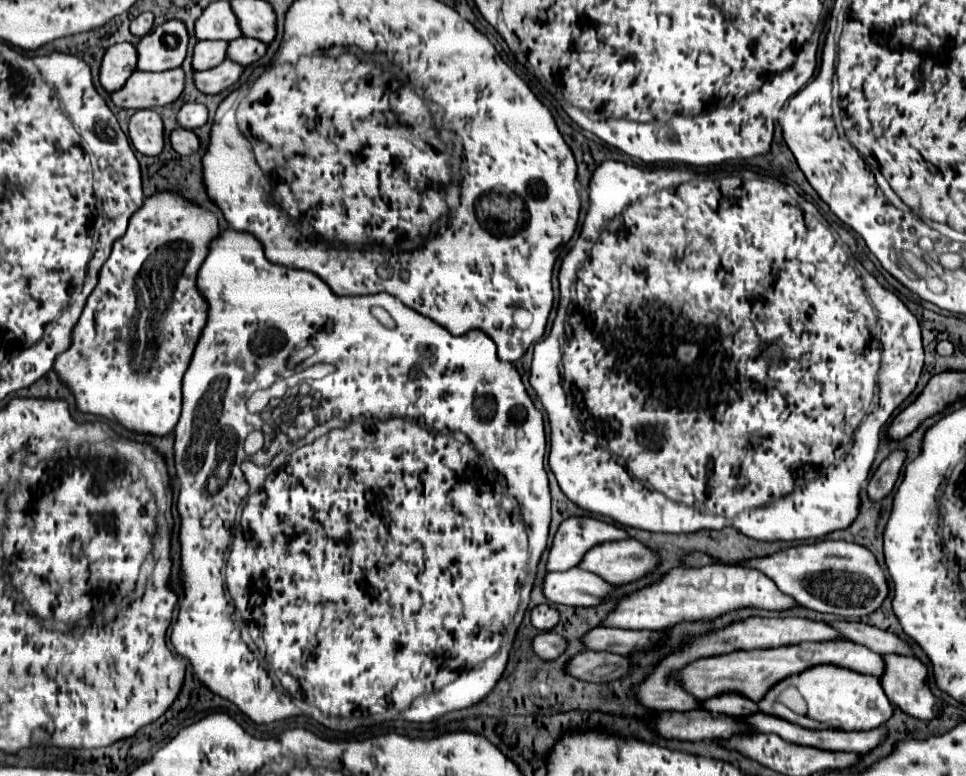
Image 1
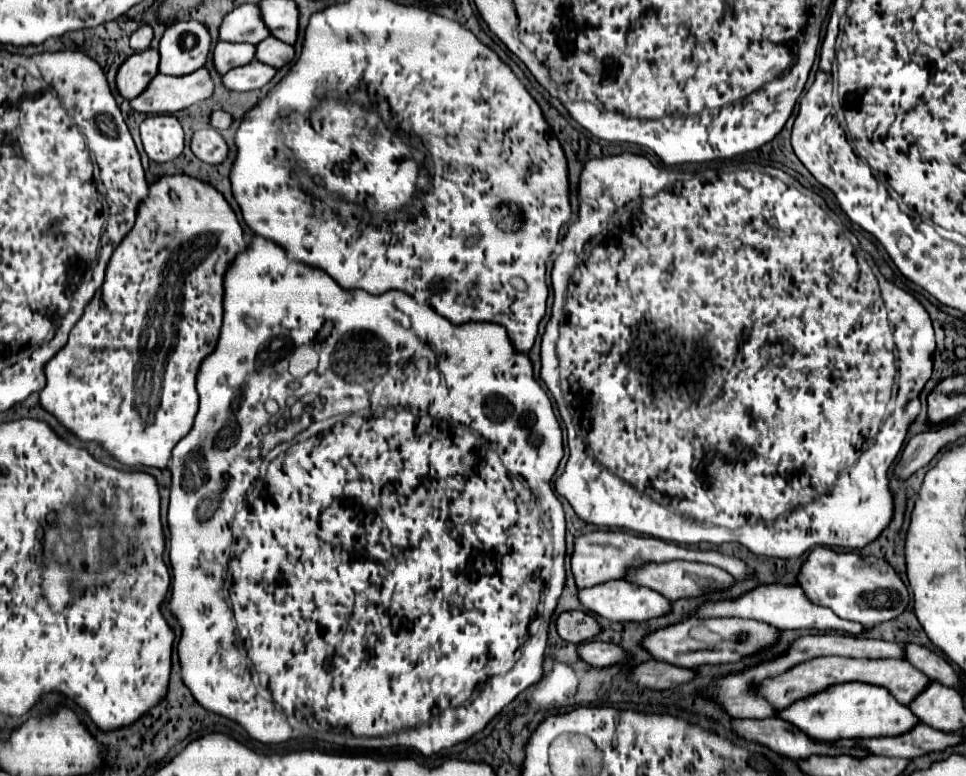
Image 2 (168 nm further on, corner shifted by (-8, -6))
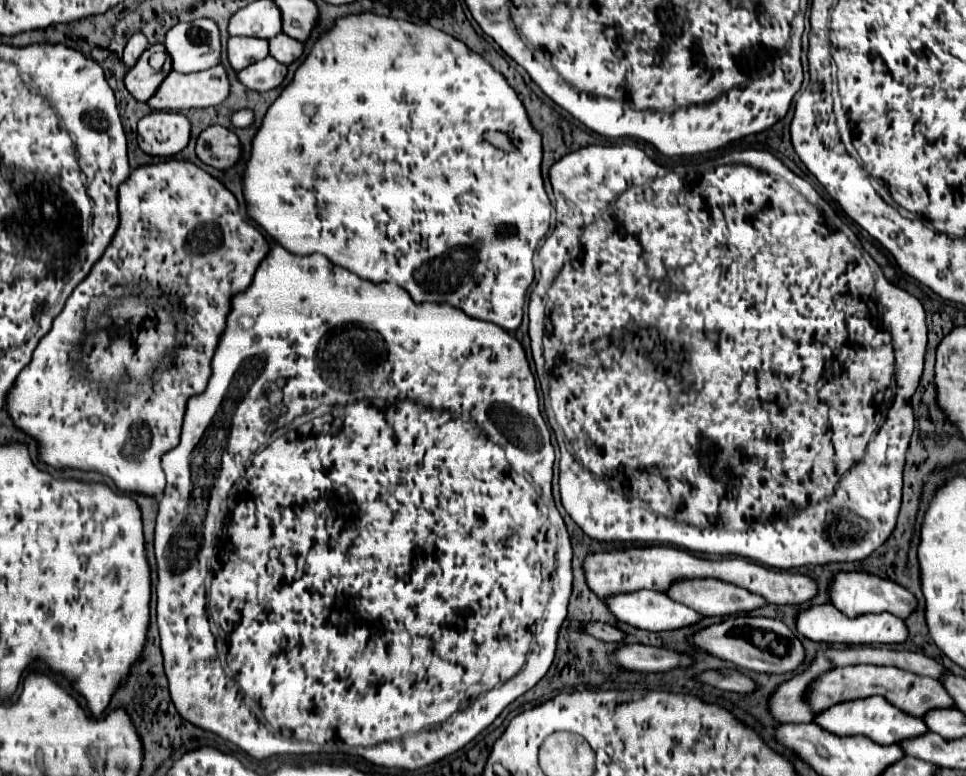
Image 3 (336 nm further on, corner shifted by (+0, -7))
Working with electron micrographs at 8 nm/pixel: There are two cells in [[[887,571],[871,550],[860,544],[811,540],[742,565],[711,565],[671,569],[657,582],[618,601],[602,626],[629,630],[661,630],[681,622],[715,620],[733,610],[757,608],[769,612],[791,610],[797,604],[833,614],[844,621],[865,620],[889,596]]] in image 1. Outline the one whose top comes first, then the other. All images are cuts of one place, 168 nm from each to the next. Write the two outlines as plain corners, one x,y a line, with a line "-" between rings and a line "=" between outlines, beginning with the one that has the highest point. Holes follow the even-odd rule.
811,540
764,559
742,563
742,566
766,574
783,594
793,597
801,606
815,612
833,614
844,621
865,620
879,609
890,593
886,569
871,550
852,542
=
712,562
711,565
671,569
657,582
634,591
618,601
616,609
602,621
602,626
629,630
661,630
681,622
715,620
733,610
757,608
769,612
783,612
798,602
783,594
775,582
755,568

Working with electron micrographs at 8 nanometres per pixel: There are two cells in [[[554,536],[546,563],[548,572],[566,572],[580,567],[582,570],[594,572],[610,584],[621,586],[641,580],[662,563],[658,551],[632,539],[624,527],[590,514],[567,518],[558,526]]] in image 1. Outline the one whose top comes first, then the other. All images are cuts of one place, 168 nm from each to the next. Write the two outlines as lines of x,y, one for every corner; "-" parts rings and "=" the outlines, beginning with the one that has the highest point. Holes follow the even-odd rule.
590,514
567,518
567,520
564,520
564,522
561,522
561,525
558,526
558,530
554,536
553,546
551,546
551,551
549,552
546,563
548,572
566,572
575,567
580,567
583,557
586,557
595,545
613,543
631,538
624,527
614,522
609,522
609,520
605,520
605,518
598,518
=
637,539
598,544
583,557
580,568
594,572
606,582
621,586
651,574
662,563
658,551

